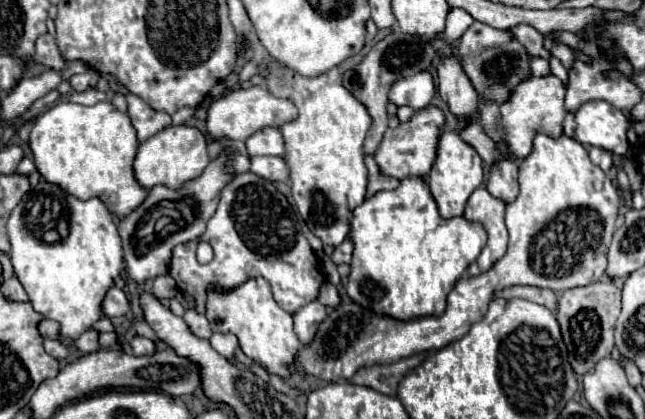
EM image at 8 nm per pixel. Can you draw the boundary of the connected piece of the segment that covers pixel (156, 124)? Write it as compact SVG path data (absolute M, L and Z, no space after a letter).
M125 95L125 99L127 99L127 105L129 105L131 123L137 129L139 143L147 141L151 135L155 135L161 129L171 125L171 115L169 113L151 109L143 99L139 99L135 95Z

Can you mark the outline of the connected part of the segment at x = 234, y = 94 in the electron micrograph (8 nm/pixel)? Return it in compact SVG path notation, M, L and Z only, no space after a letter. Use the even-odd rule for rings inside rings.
M253 85L249 89L235 89L227 95L215 99L209 107L207 117L207 131L215 139L233 139L233 141L247 141L255 131L263 127L281 127L287 121L295 121L297 109L289 99L281 99L269 93L269 89Z

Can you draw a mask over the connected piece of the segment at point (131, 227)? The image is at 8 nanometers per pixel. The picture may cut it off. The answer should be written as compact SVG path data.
M223 147L219 157L213 159L197 179L183 183L179 189L167 189L165 185L155 185L149 191L149 197L129 217L119 221L119 237L121 237L121 243L123 243L123 255L125 255L129 277L135 283L141 283L141 281L147 281L147 279L155 279L157 275L165 275L167 267L169 267L169 259L171 259L171 249L179 243L187 243L187 241L203 235L207 221L211 219L211 215L217 209L219 193L223 191L223 187L231 181L231 177L235 177L235 173L247 173L247 171L249 171L249 155L241 155L231 147Z

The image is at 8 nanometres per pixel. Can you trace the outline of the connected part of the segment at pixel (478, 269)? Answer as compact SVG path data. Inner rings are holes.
M479 187L473 191L473 195L467 201L465 215L467 221L477 221L487 231L487 245L483 247L481 255L469 269L469 275L479 275L491 269L499 257L503 257L507 249L507 227L505 227L505 203L501 199L495 199L489 195L485 187Z

